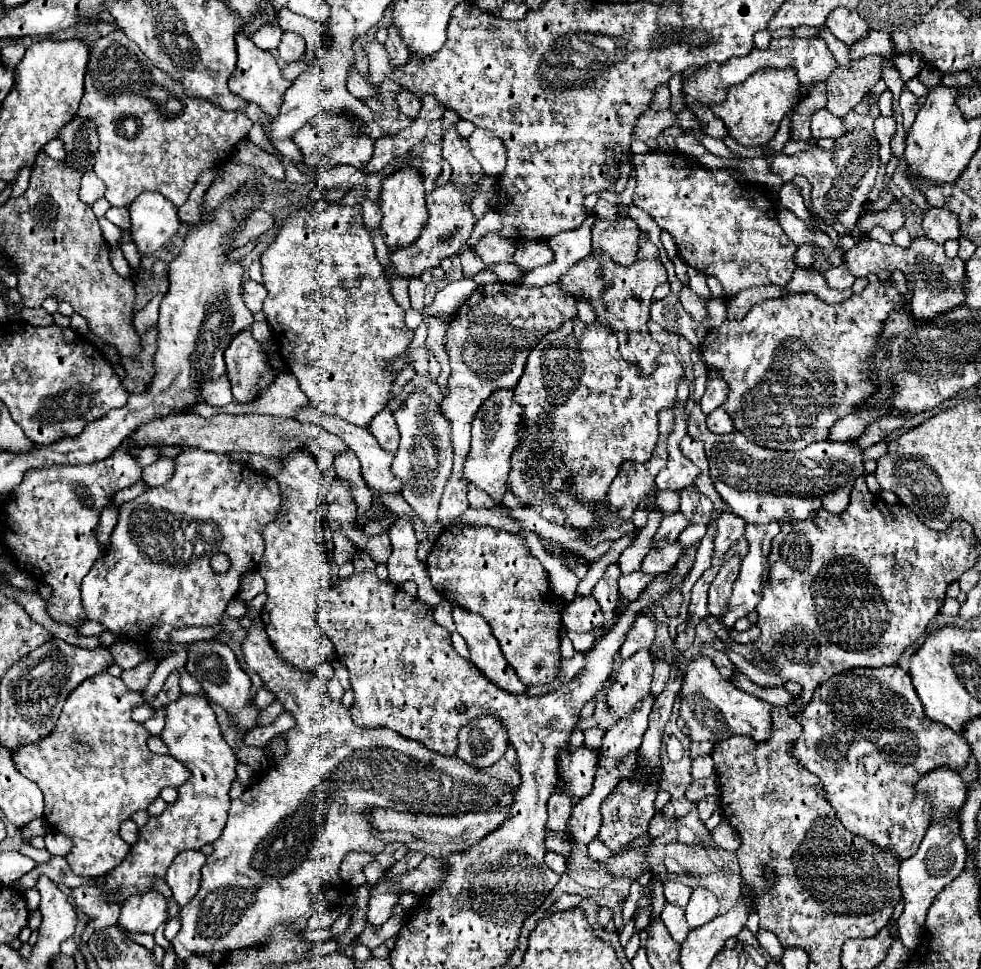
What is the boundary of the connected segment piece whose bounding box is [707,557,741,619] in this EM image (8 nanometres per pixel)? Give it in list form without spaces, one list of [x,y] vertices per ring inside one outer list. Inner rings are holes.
[[[733,557],[723,563],[721,571],[713,579],[713,583],[709,587],[709,605],[707,605],[709,615],[719,619],[721,611],[725,611],[725,607],[729,603],[729,595],[733,591],[733,583],[737,581],[737,575],[739,575],[739,567],[741,567],[741,559]]]

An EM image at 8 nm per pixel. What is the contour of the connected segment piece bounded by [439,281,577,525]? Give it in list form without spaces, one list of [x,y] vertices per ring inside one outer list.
[[[495,281],[477,287],[473,295],[447,321],[443,349],[449,357],[451,375],[447,379],[447,393],[441,401],[441,409],[451,421],[455,465],[451,479],[445,485],[439,507],[439,521],[443,525],[451,525],[465,509],[469,509],[467,485],[461,481],[461,477],[463,463],[469,453],[469,431],[473,415],[495,389],[513,389],[517,385],[517,379],[521,379],[523,375],[529,351],[549,329],[557,329],[563,321],[575,315],[575,299],[561,295],[561,287],[557,287],[557,283],[543,287],[525,287],[519,283]]]

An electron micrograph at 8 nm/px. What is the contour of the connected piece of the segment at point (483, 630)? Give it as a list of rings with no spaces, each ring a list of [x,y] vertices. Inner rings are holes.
[[[455,607],[453,621],[455,621],[457,633],[467,643],[471,661],[477,665],[477,669],[481,669],[483,675],[493,683],[497,683],[499,687],[511,693],[523,693],[525,685],[517,679],[513,667],[503,659],[499,643],[493,637],[491,627],[485,623],[485,619],[477,613]]]

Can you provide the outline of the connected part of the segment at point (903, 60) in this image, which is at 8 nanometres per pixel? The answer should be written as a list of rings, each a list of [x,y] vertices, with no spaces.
[[[909,53],[909,55],[901,55],[901,57],[897,57],[895,59],[895,69],[901,73],[901,77],[903,77],[903,81],[909,81],[909,79],[913,79],[913,77],[917,77],[917,73],[919,73],[919,69],[925,65],[923,63],[923,59],[917,55],[917,57],[913,57],[913,53]]]

